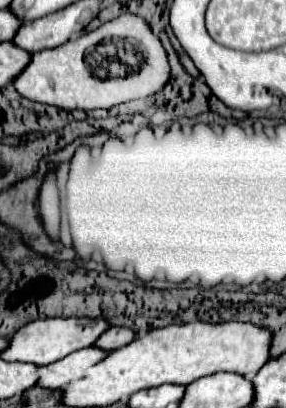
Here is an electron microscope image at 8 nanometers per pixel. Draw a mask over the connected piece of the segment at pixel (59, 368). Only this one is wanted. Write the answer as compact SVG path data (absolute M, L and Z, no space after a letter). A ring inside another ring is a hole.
M86 347L82 351L74 351L66 359L60 359L50 365L42 365L38 369L38 387L46 389L62 389L70 379L76 379L82 375L88 367L98 363L98 359L104 359L108 353L98 351L96 347Z

